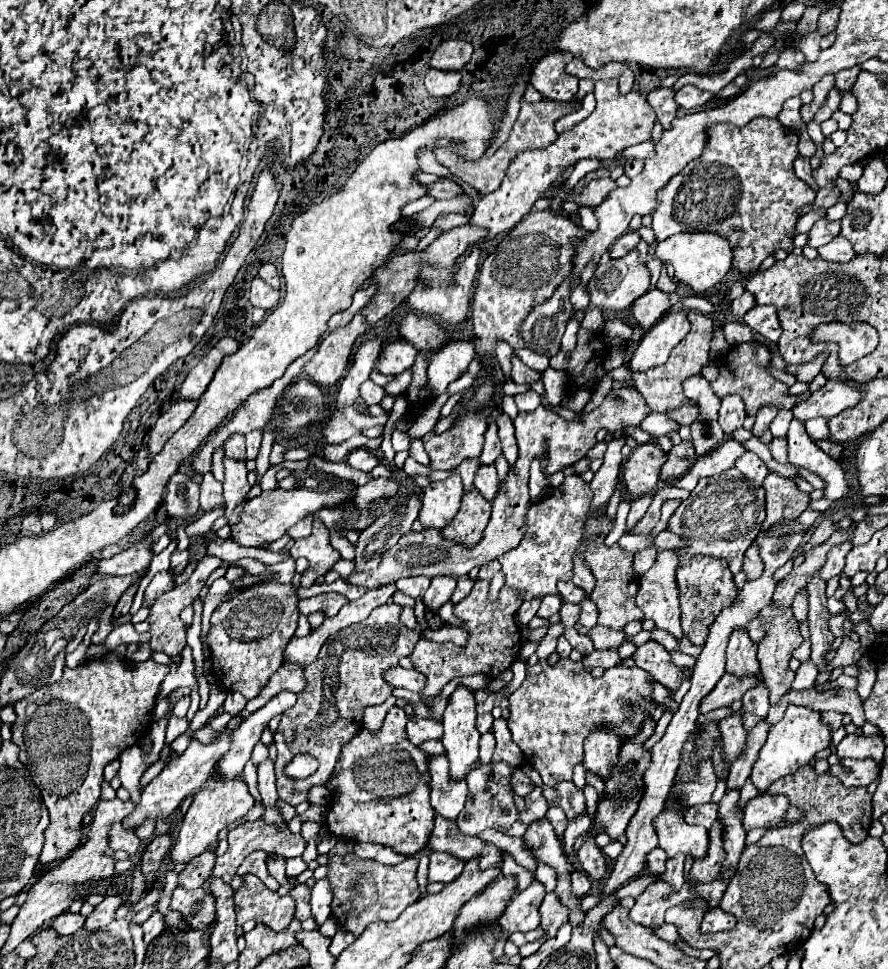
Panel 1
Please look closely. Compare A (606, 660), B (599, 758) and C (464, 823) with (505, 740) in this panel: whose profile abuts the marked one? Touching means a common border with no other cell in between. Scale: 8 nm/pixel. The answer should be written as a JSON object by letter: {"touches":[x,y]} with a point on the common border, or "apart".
{"A":"apart","B":"apart","C":{"touches":[504,761]}}

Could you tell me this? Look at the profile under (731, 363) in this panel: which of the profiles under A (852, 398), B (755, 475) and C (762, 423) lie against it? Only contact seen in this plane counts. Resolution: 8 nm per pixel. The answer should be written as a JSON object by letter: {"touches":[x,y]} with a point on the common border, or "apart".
{"A":{"touches":[802,400]},"B":"apart","C":{"touches":[766,404]}}

